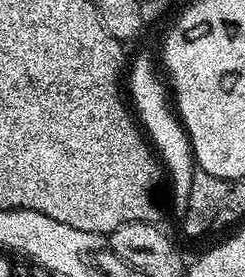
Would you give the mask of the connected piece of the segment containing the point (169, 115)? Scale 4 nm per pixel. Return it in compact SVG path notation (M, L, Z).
M138 56L131 64L129 61L128 100L136 113L137 123L144 129L149 143L156 149L165 171L166 168L170 171L170 180L174 183L175 217L181 218L185 216L188 210L188 190L192 186L192 178L196 171L196 161L194 152L190 148L190 136L183 128L181 120L178 119L177 111L172 107L172 100L168 95L167 81L164 79L155 57L153 60L150 56Z

